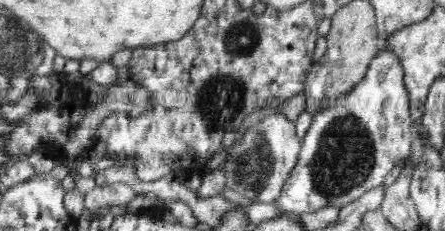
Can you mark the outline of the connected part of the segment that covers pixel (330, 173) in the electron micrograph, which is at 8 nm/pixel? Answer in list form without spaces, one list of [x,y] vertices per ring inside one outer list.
[[[380,44],[381,51],[370,59],[368,68],[360,82],[344,94],[337,95],[330,105],[320,109],[312,117],[310,127],[302,139],[296,166],[289,175],[282,194],[275,199],[281,213],[297,215],[313,213],[322,207],[339,207],[355,201],[363,193],[378,188],[387,173],[401,159],[408,158],[414,132],[411,131],[411,112],[409,112],[409,91],[405,88],[405,70],[401,66],[398,53]]]

